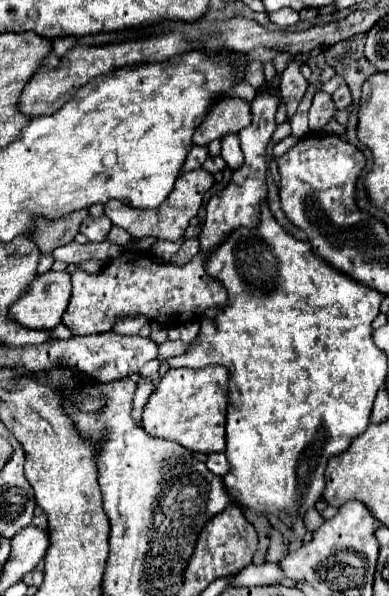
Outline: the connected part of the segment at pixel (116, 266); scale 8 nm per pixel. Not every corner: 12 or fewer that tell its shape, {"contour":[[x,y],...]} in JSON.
{"contour":[[123,251],[77,269],[61,321],[107,333],[137,315],[181,325],[225,305],[205,257],[179,267]]}

